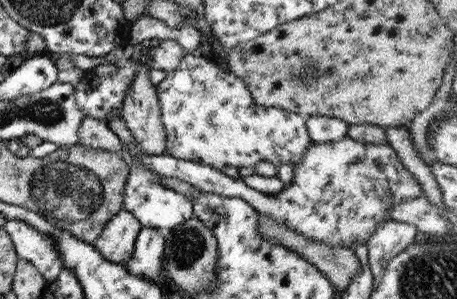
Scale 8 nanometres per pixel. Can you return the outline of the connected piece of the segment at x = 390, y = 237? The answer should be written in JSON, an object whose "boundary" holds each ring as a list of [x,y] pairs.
{"boundary":[[[392,219],[379,224],[367,243],[368,264],[374,283],[378,283],[382,278],[388,261],[405,251],[416,240],[417,231],[413,224],[396,222]]]}

